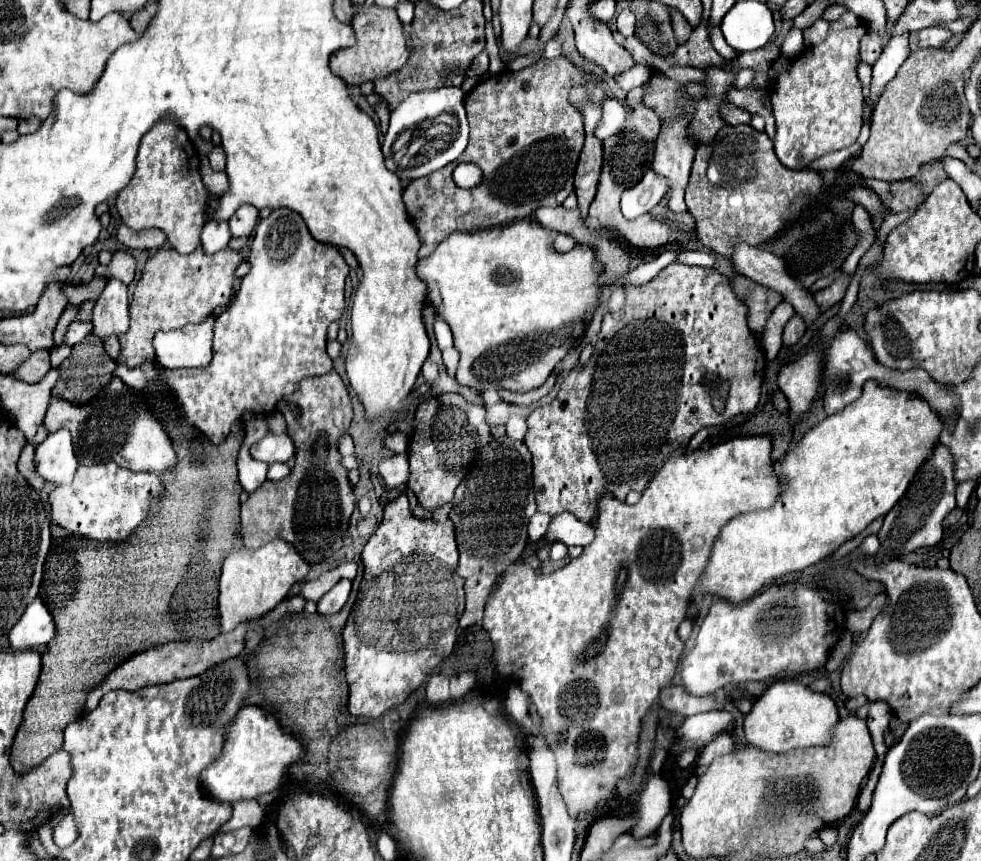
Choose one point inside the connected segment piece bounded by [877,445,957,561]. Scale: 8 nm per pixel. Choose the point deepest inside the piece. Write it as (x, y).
(931, 494)

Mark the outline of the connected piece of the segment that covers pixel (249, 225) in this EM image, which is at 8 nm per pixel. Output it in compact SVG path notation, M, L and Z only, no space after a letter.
M241 205L229 219L229 231L233 237L251 237L257 225L259 211L253 205Z

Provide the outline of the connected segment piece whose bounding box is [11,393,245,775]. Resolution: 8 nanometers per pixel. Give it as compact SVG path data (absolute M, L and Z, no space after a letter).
M155 393L155 397L151 395L151 403L159 421L171 435L179 463L173 471L163 473L167 493L157 501L155 517L145 521L127 541L99 543L81 539L79 543L75 537L69 537L63 541L63 545L77 545L77 549L59 547L47 555L39 595L53 613L57 637L43 653L39 683L25 707L23 723L11 747L11 767L17 775L31 771L35 765L41 765L47 757L61 749L65 727L85 713L87 693L95 685L101 685L103 679L125 659L153 645L163 645L169 641L215 639L215 635L221 633L217 611L219 571L223 559L229 555L229 549L237 551L243 547L243 539L239 537L239 495L243 487L237 477L237 453L245 433L241 423L235 423L229 437L215 447L183 419L181 409L175 407L171 399L163 399L159 393Z

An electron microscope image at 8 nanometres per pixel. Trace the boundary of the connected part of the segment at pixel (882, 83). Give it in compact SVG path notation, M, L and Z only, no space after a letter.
M907 35L891 37L887 49L881 53L877 63L873 65L873 79L869 85L869 103L871 105L879 99L881 91L885 91L887 83L897 75L907 55L909 55L909 37Z

